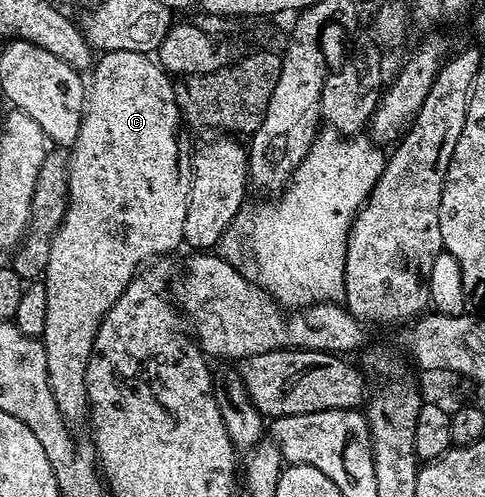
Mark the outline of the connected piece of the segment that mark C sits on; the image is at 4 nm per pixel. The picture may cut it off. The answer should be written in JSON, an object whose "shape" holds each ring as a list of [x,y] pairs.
{"shape":[[[123,50],[105,51],[93,63],[93,72],[94,79],[88,82],[86,113],[68,154],[66,215],[54,234],[44,275],[47,319],[40,341],[48,360],[48,388],[52,388],[56,408],[70,424],[81,418],[83,421],[88,414],[88,360],[102,318],[120,300],[139,270],[183,245],[192,173],[192,146],[186,143],[187,131],[171,75],[151,55]]]}

